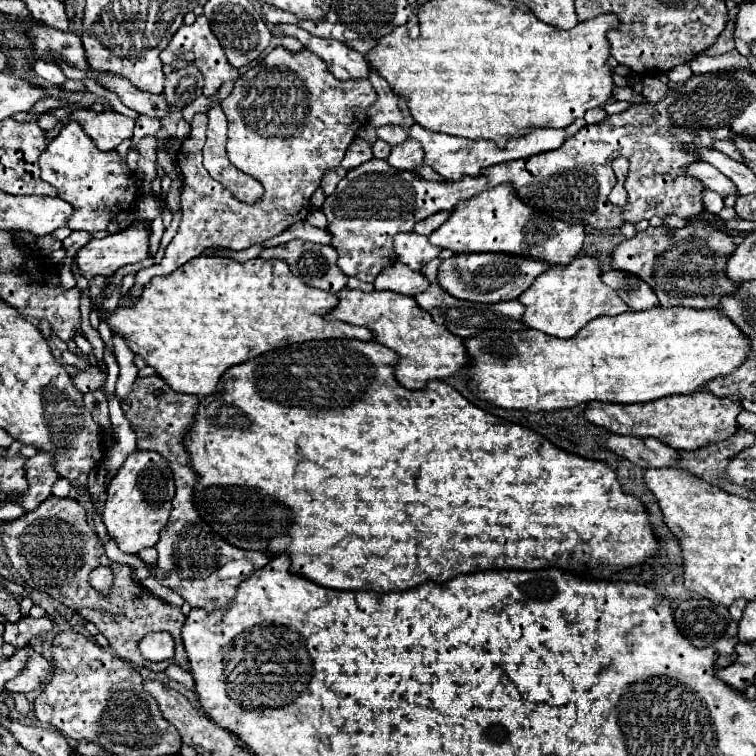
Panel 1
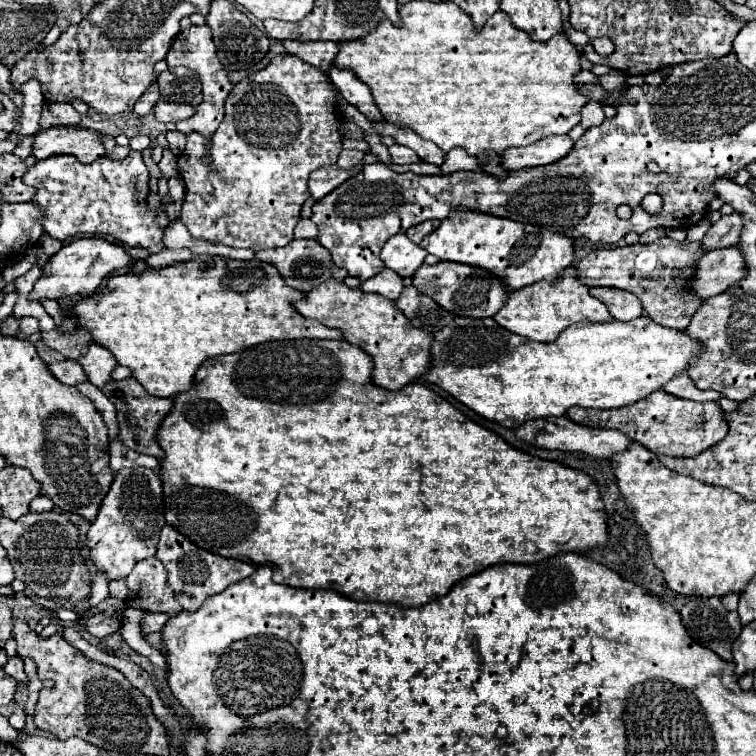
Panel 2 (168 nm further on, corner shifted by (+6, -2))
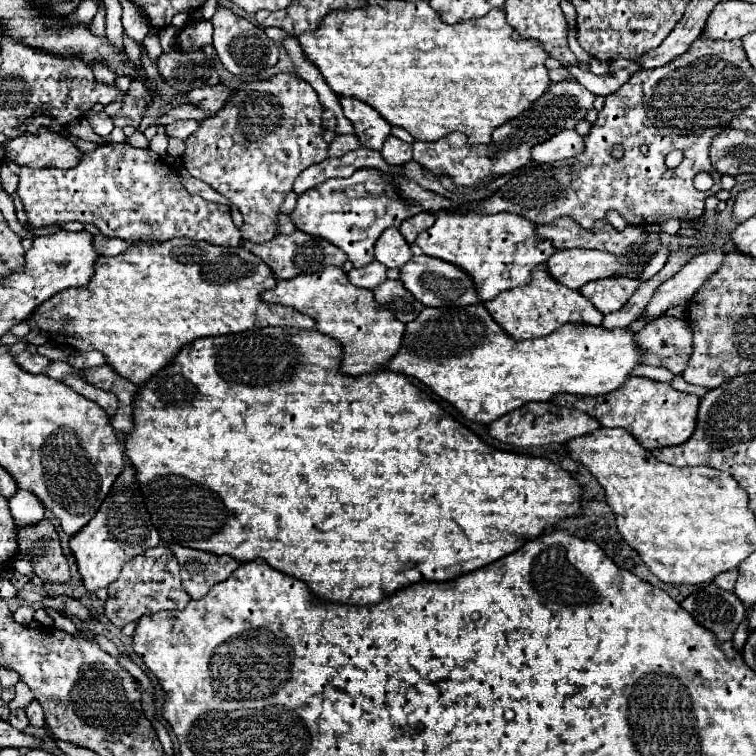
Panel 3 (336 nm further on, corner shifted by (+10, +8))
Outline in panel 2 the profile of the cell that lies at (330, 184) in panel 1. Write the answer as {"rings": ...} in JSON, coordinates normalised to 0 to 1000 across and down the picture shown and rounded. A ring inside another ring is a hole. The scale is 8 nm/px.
{"rings":[[[440,217],[435,222],[425,222],[425,225],[414,228],[414,233],[409,233],[409,257],[417,265],[425,265],[438,251],[443,251],[448,243],[454,243],[456,238],[470,233],[475,225],[478,225],[475,220],[464,222],[464,225],[451,225],[446,217]]]}

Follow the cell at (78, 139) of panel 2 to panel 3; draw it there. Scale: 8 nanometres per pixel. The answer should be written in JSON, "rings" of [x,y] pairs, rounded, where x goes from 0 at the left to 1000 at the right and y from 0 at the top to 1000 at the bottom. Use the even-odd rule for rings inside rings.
{"rings":[[[54,169],[52,177],[30,177],[7,188],[9,206],[38,222],[97,222],[110,209],[110,201],[83,177]]]}

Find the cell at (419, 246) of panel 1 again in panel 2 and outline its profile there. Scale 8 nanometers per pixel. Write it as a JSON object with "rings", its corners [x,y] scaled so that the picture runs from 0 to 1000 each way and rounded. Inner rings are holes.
{"rings":[[[528,310],[528,312],[517,312],[509,325],[504,328],[504,344],[507,349],[525,360],[530,368],[538,368],[538,365],[546,365],[549,357],[560,349],[565,333],[546,323],[536,310]]]}

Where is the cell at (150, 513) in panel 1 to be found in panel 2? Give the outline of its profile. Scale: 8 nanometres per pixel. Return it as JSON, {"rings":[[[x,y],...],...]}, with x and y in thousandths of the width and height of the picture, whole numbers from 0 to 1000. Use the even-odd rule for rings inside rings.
{"rings":[[[163,619],[152,627],[152,638],[147,640],[144,653],[139,656],[128,688],[120,693],[118,704],[115,704],[115,725],[118,725],[118,735],[123,741],[123,746],[128,749],[128,754],[142,759],[142,767],[157,767],[165,765],[176,749],[189,741],[189,738],[200,738],[208,730],[208,714],[210,706],[218,696],[218,683],[216,683],[216,656],[213,656],[213,632],[208,624],[197,622],[197,619]]]}

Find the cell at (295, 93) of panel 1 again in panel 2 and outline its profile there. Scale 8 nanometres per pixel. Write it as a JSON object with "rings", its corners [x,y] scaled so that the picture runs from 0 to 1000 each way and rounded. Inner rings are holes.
{"rings":[[[369,71],[353,90],[311,111],[298,135],[298,156],[279,180],[279,193],[274,183],[250,177],[247,196],[234,212],[237,230],[245,241],[239,294],[250,302],[253,312],[308,328],[332,328],[337,333],[382,323],[398,272],[409,262],[409,230],[443,217],[454,198],[448,180],[454,156],[446,146],[446,127],[430,98],[385,71]],[[274,201],[279,204],[279,222],[269,217]]]}

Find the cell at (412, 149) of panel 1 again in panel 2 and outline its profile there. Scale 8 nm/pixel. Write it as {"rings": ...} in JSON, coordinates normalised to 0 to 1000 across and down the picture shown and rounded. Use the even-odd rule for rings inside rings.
{"rings":[[[520,190],[515,196],[515,206],[517,206],[520,217],[530,217],[530,220],[533,217],[544,217],[544,214],[554,214],[554,206],[544,196],[530,193],[530,190]]]}

